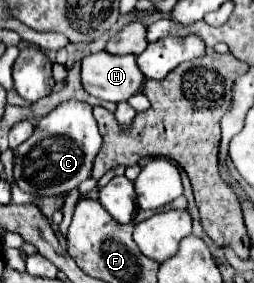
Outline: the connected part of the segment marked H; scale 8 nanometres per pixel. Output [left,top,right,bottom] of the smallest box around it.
[81,52,143,104]

